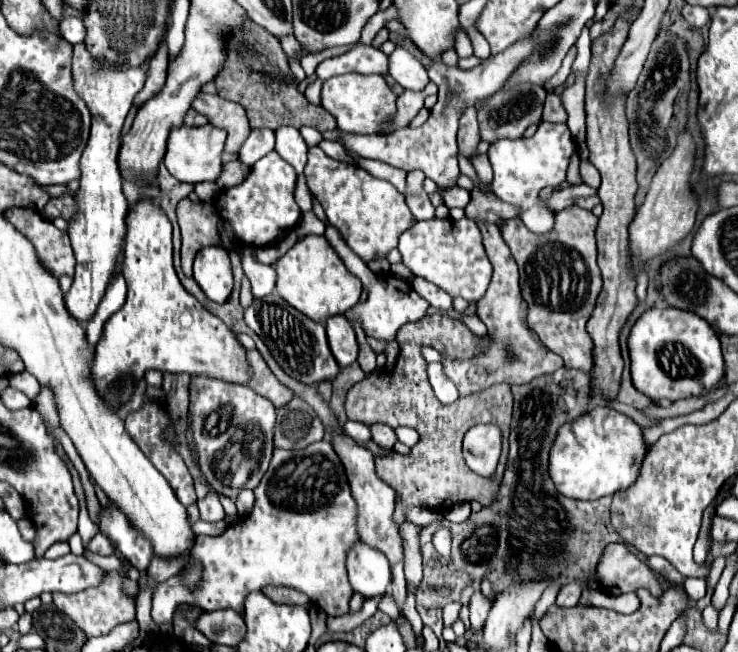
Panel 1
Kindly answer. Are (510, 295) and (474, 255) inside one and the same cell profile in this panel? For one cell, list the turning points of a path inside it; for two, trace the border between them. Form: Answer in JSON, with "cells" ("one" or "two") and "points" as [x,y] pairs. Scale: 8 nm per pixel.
{"cells":"two","points":[[477,222],[483,237],[486,255],[493,265],[491,283],[484,297],[477,304]]}

